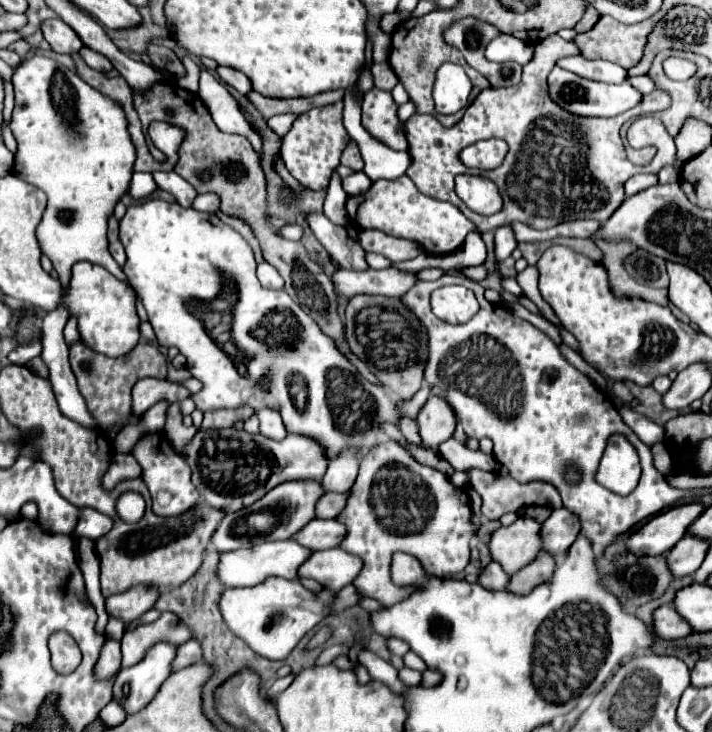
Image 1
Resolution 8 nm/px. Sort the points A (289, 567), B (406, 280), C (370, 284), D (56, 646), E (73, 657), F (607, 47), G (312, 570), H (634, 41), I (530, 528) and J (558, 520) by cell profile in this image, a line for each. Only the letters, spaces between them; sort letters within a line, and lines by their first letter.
A
B C
D E
F H
G
I
J

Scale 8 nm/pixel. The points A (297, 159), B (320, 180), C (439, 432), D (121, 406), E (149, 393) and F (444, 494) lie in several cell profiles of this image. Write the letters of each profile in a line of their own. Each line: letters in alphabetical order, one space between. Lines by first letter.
A B
C
D
E
F

